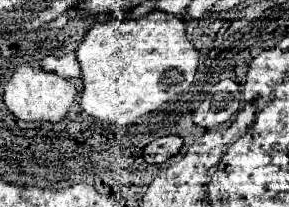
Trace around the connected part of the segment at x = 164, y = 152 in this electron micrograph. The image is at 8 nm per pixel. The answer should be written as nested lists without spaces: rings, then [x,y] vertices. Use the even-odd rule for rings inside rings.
[[[163,136],[163,138],[157,138],[157,140],[153,140],[151,144],[145,146],[143,158],[149,164],[163,164],[173,154],[177,154],[181,146],[183,146],[183,138],[181,136]]]

